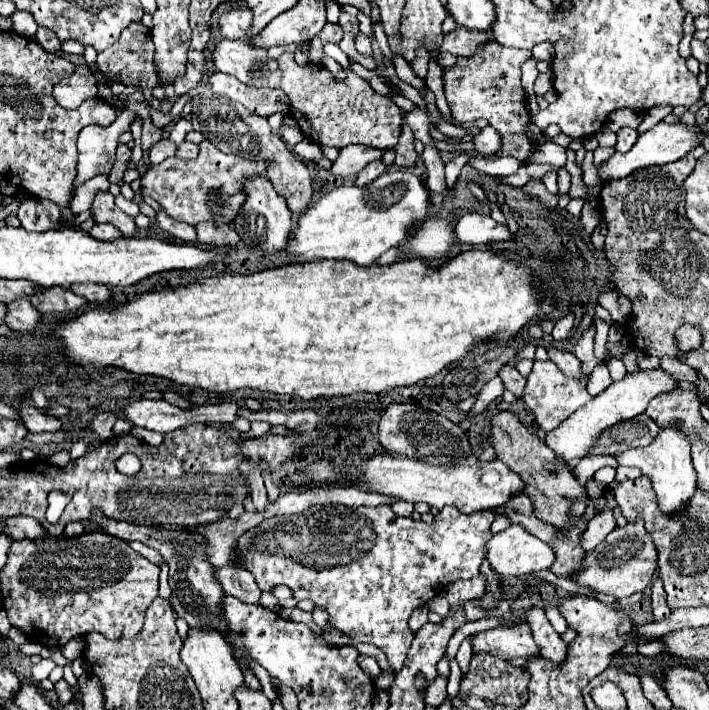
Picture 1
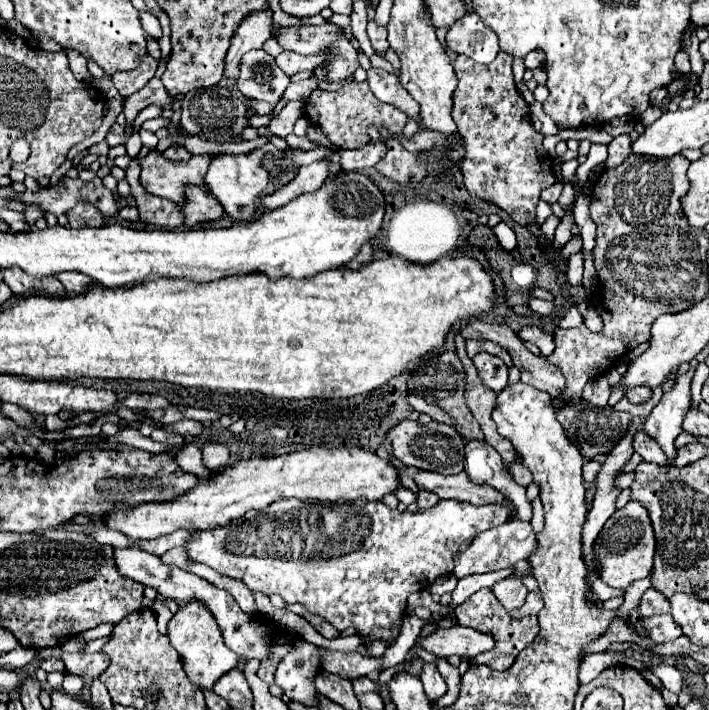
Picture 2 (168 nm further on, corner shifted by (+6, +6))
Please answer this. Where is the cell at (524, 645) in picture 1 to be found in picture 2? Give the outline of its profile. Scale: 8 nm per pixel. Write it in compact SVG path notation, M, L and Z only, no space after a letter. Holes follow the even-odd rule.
M452 626L452 628L438 628L426 638L416 640L426 652L448 658L452 654L458 656L476 656L480 652L486 652L488 648L494 648L494 638L486 636L482 632L474 632L474 628L466 626Z

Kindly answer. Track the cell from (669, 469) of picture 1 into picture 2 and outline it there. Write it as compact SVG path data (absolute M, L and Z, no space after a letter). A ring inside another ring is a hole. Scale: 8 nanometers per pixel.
M692 368L686 374L676 376L672 388L662 394L662 400L643 424L644 431L660 444L668 458L676 456L674 440L682 432L682 412L686 412L686 408L690 406L692 376Z

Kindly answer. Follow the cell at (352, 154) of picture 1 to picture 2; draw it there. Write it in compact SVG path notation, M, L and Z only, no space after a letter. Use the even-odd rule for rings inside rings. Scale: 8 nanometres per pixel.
M328 158L312 162L310 166L302 166L292 182L288 182L286 186L278 188L276 192L272 192L268 196L262 196L260 204L268 210L274 210L274 208L280 208L280 206L292 202L294 198L298 198L304 192L318 190L324 184L324 180L328 178L328 166L330 166Z

